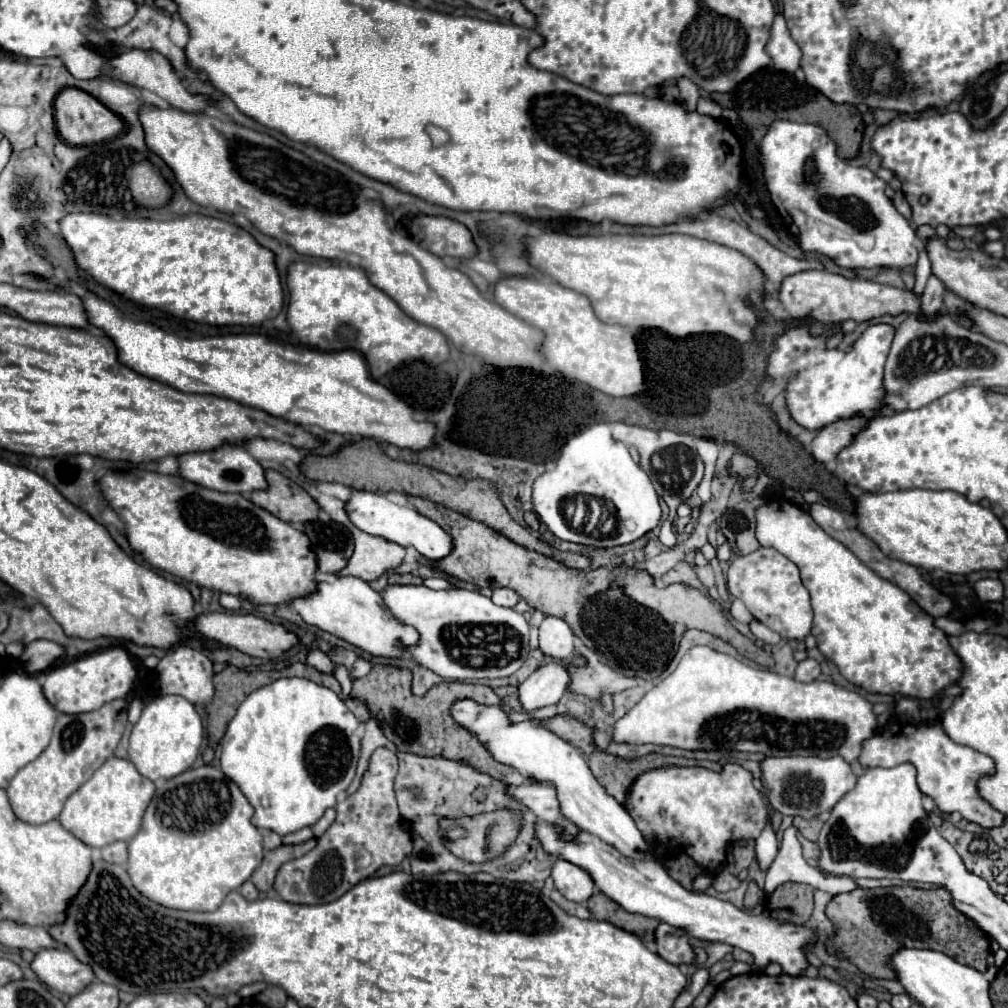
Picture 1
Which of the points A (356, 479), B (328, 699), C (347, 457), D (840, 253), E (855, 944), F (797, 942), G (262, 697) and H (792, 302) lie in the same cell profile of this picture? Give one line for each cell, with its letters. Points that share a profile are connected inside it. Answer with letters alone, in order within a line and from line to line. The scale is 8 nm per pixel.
A C
B G
D
E
F
H

